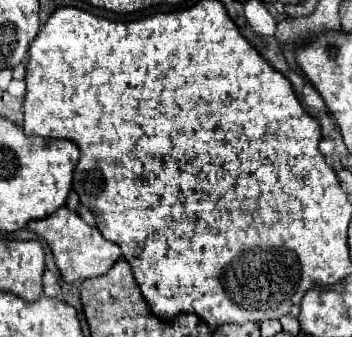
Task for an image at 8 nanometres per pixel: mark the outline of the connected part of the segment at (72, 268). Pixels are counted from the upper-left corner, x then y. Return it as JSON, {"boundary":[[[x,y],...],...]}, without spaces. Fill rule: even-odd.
{"boundary":[[[66,206],[58,208],[54,214],[50,214],[46,218],[40,218],[38,222],[30,222],[28,228],[50,244],[56,266],[58,266],[64,282],[70,282],[70,284],[106,274],[112,268],[112,264],[122,256],[120,248],[114,242],[106,240],[98,228],[88,226],[76,212],[68,210]]]}

